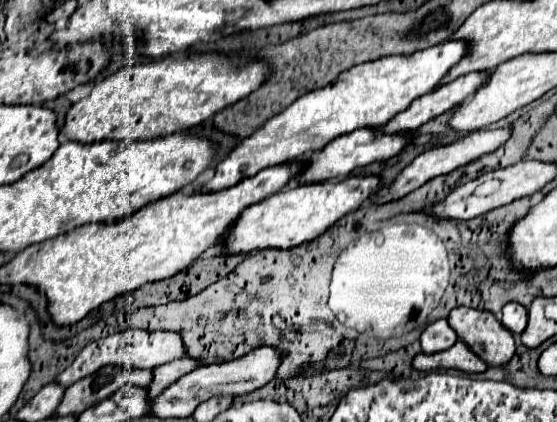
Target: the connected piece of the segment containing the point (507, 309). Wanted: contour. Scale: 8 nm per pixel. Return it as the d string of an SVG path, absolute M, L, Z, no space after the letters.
M509 301L503 307L503 319L501 323L511 331L511 333L523 333L527 327L527 307L515 305L515 301Z

